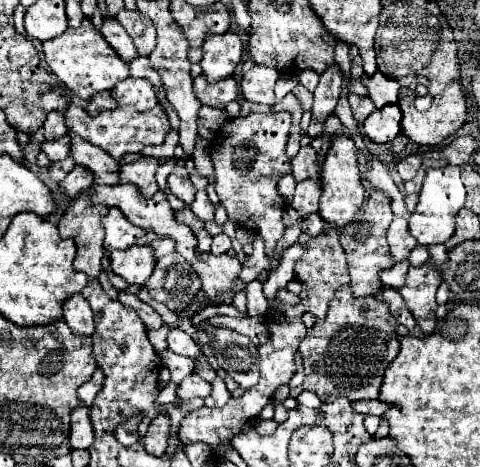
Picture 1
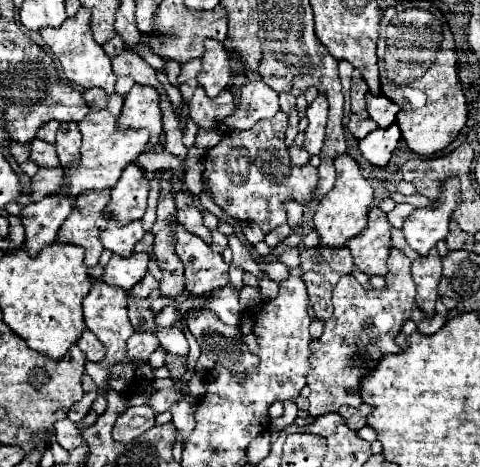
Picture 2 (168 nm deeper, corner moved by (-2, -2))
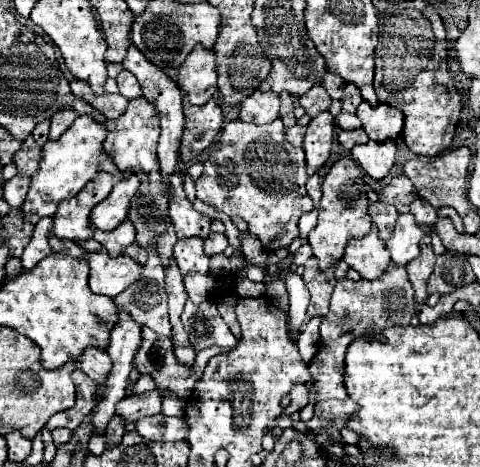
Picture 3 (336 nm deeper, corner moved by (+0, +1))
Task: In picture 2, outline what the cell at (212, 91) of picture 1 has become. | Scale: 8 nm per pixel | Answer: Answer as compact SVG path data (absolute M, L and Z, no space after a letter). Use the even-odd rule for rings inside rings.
M196 87L194 97L190 101L190 117L198 127L214 129L222 119L234 113L234 97L228 89L224 89L218 97L208 97L202 87Z

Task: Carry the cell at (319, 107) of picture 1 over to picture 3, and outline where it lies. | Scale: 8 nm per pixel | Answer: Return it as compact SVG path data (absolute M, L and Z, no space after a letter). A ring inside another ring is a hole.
M322 112L310 120L304 136L308 176L318 172L326 164L326 160L330 158L332 142L334 142L334 116L330 112Z

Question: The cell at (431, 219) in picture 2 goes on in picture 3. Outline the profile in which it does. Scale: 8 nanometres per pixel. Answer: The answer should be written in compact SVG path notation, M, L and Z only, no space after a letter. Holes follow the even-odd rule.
M400 214L394 226L394 232L390 240L386 242L386 248L390 252L390 258L396 266L406 266L410 260L414 260L420 254L420 238L426 236L426 232L414 222L412 214Z

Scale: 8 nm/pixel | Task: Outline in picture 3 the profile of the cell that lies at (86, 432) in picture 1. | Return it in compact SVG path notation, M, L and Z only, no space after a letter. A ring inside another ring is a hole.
M56 428L56 430L52 430L52 442L54 442L56 448L68 444L70 438L72 438L72 430L68 430L68 428Z

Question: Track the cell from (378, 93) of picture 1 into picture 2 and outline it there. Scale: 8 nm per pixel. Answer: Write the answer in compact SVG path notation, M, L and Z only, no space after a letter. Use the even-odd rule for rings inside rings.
M366 93L366 107L368 107L368 113L370 117L376 121L378 127L386 129L390 127L394 121L396 121L396 113L400 111L398 105L388 99L386 95L378 95L374 97L372 93Z

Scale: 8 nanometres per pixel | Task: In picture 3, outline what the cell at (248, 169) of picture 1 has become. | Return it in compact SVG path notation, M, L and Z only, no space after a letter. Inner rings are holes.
M242 120L228 122L218 142L208 150L204 172L196 182L196 198L214 208L240 216L248 224L248 234L256 236L266 250L288 248L300 236L298 220L314 208L306 192L306 160L304 150L292 146L284 136L282 120L264 126Z

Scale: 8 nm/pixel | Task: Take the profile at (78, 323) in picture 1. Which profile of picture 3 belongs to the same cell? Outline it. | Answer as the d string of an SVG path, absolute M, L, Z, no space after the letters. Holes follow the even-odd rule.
M88 348L82 354L82 360L78 362L78 368L84 374L88 374L96 384L100 384L100 382L106 382L108 374L110 374L110 368L112 368L112 360L110 360L108 352L102 352L98 348Z

